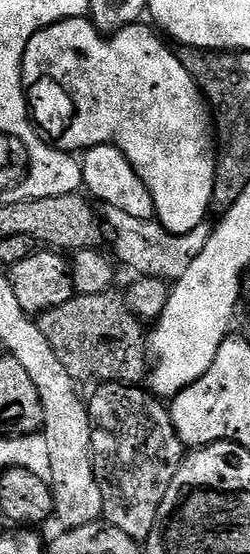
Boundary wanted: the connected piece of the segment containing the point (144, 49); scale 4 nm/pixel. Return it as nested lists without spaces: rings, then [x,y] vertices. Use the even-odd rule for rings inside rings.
[[[88,16],[72,17],[40,29],[27,43],[21,85],[25,88],[31,120],[46,146],[86,151],[100,145],[116,145],[150,189],[156,220],[167,231],[186,233],[206,224],[205,216],[213,205],[217,174],[215,122],[201,88],[187,67],[183,67],[180,56],[172,53],[161,42],[162,34],[153,29],[138,23],[106,35],[98,31]]]

